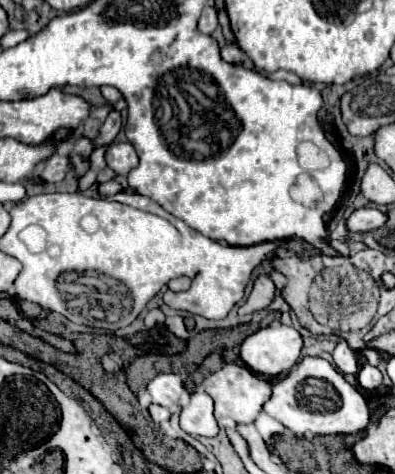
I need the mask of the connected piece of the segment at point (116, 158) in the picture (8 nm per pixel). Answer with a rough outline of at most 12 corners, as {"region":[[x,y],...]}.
{"region":[[131,143],[105,149],[107,167],[127,175],[139,159]]}

